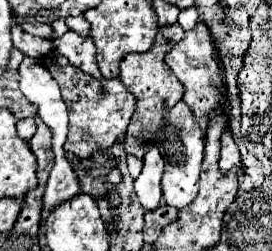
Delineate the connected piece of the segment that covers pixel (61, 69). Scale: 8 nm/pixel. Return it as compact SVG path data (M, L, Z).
M50 51L46 57L42 57L42 61L46 69L50 69L50 73L56 77L62 99L68 105L70 133L64 147L68 153L74 153L78 157L90 157L94 151L106 151L116 141L124 139L124 133L134 115L136 101L120 79L96 79L74 67L64 55L56 51Z

